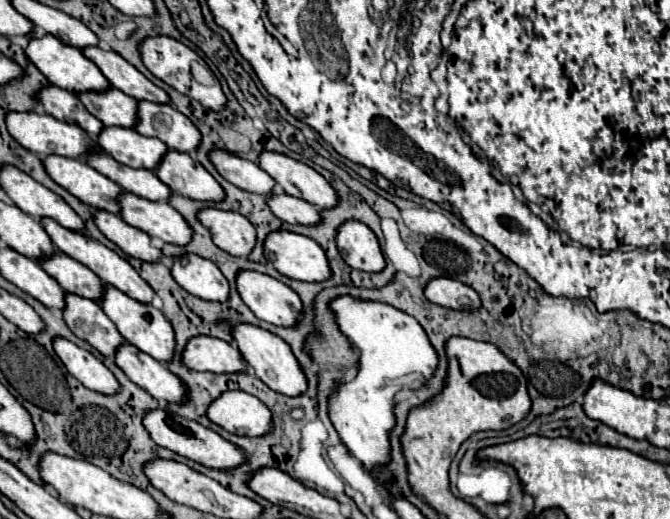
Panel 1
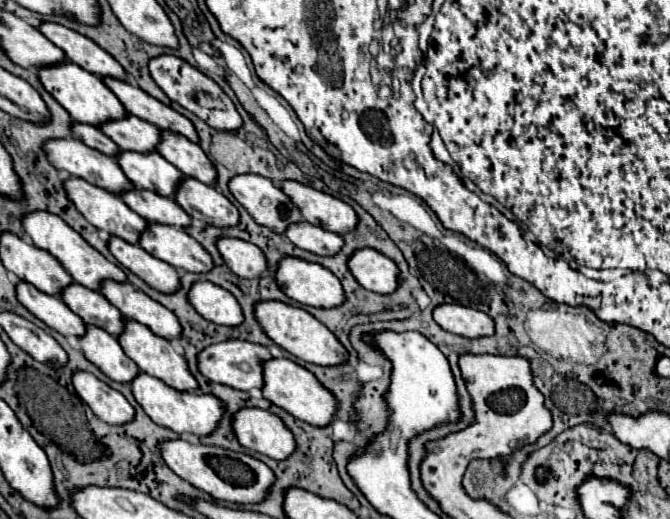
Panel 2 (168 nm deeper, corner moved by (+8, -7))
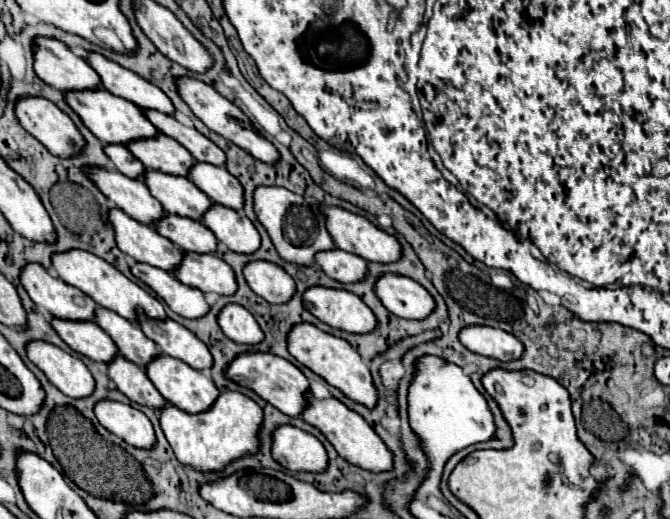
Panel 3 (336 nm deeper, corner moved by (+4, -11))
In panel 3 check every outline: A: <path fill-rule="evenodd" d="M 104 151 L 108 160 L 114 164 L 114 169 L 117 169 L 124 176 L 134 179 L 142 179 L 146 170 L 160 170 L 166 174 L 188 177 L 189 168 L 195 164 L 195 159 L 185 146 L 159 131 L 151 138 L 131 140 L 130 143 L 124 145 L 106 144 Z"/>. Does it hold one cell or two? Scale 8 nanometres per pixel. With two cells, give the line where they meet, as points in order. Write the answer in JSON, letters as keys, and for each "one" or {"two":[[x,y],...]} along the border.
{"A":{"two":[[124,144],[135,157],[146,169]]}}

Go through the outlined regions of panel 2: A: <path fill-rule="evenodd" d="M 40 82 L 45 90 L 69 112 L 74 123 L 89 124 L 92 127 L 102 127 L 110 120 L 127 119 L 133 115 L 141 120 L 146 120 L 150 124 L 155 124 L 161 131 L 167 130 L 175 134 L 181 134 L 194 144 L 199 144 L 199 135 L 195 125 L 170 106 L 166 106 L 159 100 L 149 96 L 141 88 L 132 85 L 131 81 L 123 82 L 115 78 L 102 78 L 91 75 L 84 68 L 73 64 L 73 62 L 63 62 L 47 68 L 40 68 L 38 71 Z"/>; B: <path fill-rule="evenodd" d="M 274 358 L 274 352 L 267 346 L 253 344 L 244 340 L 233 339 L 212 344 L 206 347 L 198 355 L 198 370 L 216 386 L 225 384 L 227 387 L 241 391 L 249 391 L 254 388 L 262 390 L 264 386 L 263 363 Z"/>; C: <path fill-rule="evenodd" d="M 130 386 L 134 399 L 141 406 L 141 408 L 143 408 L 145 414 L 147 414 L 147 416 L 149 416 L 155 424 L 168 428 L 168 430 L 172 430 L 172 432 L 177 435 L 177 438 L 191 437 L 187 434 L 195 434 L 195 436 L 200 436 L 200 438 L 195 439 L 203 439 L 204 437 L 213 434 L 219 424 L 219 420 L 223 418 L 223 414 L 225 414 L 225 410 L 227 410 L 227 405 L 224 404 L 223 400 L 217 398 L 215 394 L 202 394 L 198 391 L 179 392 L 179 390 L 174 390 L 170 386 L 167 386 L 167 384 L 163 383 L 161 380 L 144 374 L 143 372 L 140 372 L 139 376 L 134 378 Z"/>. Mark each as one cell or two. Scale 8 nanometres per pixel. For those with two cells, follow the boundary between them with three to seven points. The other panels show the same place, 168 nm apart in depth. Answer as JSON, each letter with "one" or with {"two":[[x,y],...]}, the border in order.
{"A":{"two":[[102,79],[116,97],[129,114]]},"B":"one","C":"one"}

